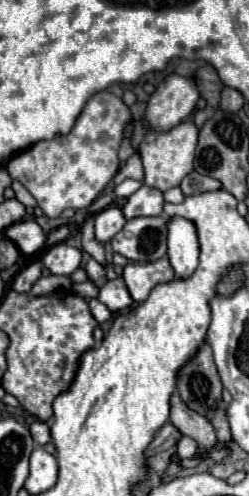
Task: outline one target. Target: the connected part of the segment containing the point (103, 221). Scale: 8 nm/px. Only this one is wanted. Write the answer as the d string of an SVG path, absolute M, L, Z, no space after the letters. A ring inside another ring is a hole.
M107 207L95 215L95 241L101 245L109 243L115 233L119 233L125 225L125 217L119 207Z

